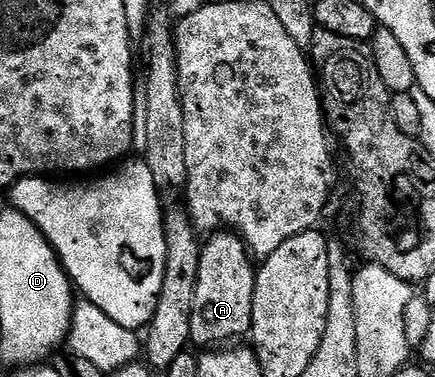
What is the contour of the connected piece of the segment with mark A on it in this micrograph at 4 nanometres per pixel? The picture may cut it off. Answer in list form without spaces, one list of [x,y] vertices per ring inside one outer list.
[[[217,231],[203,242],[198,267],[198,287],[194,287],[194,307],[190,315],[191,344],[200,347],[220,347],[232,343],[235,337],[249,332],[252,327],[254,287],[257,266],[236,231]]]

